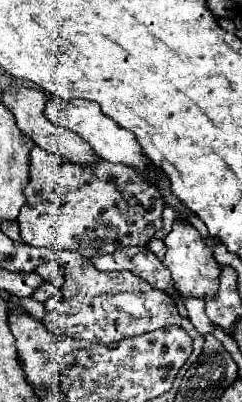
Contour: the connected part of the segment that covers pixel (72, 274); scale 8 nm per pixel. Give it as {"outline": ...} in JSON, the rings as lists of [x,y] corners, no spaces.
{"outline":[[[66,251],[66,283],[62,285],[62,299],[54,311],[48,311],[42,317],[42,323],[54,335],[68,335],[72,339],[94,341],[102,345],[118,343],[128,337],[136,337],[160,327],[178,325],[194,339],[194,353],[190,361],[194,363],[204,347],[204,335],[200,335],[190,319],[184,319],[178,313],[178,307],[170,295],[154,289],[142,277],[130,271],[98,271],[86,257],[80,253]]]}

